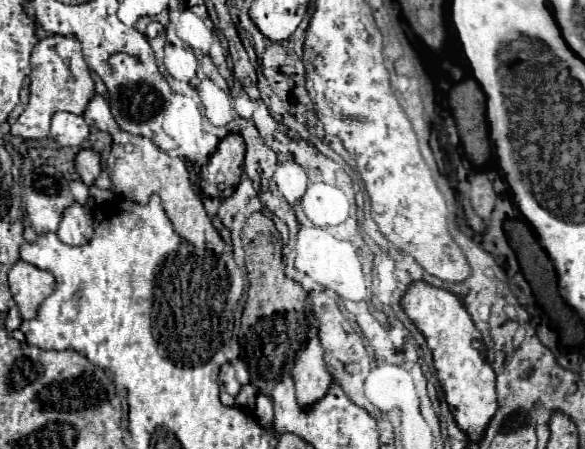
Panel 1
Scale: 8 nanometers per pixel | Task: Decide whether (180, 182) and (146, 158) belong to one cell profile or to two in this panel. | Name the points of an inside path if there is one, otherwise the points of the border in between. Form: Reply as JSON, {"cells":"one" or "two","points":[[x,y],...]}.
{"cells":"one","points":[[160,174]]}

